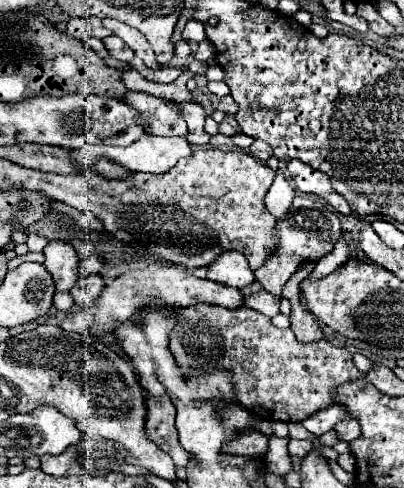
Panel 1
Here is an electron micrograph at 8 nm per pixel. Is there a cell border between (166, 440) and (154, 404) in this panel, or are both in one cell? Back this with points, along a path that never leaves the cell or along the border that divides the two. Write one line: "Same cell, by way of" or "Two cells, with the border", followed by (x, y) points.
Same cell, by way of (171, 431)

